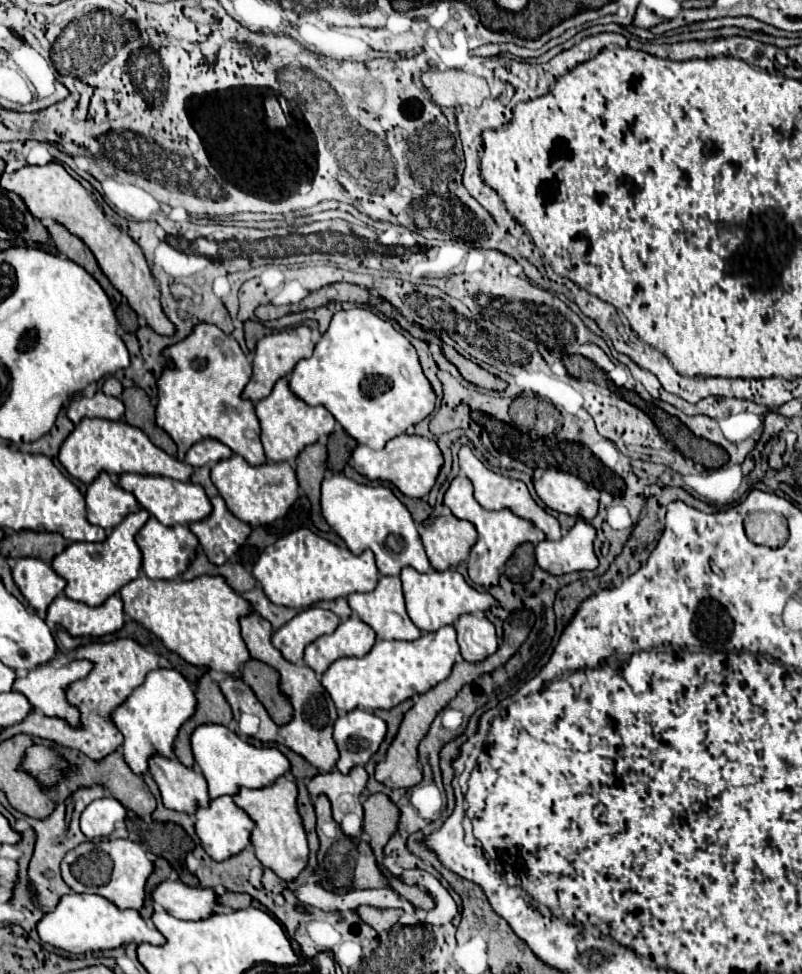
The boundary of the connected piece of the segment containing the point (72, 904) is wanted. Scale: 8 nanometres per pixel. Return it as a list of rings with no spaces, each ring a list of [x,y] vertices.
[[[68,893],[66,897],[60,897],[58,905],[52,911],[44,913],[36,929],[44,943],[50,943],[52,947],[76,955],[88,951],[100,951],[100,949],[114,949],[124,943],[162,945],[166,941],[154,927],[148,927],[144,923],[138,911],[132,909],[120,911],[108,899],[98,895],[86,895],[86,893]]]

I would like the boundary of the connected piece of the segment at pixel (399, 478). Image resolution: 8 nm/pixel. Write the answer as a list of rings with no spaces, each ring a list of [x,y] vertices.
[[[406,433],[390,439],[386,443],[386,447],[380,449],[380,451],[374,451],[366,445],[358,445],[352,453],[352,459],[354,459],[354,469],[360,475],[366,475],[368,479],[378,479],[378,481],[390,481],[406,497],[428,495],[436,477],[438,477],[438,471],[444,463],[442,453],[440,453],[440,449],[434,441],[424,439],[420,435],[406,435]]]

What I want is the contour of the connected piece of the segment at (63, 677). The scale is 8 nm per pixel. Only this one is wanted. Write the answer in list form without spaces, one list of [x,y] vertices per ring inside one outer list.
[[[72,661],[68,667],[62,667],[62,669],[56,669],[50,663],[48,665],[40,665],[38,669],[28,671],[24,677],[18,677],[14,681],[14,691],[22,693],[34,705],[34,709],[38,709],[40,713],[50,715],[50,717],[62,717],[62,719],[66,719],[72,725],[78,725],[78,711],[76,711],[76,707],[68,705],[64,689],[72,681],[78,681],[78,679],[86,677],[90,673],[90,669],[92,669],[90,661]]]

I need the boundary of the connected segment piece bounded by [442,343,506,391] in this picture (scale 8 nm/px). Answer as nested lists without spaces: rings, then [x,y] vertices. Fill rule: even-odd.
[[[443,343],[442,350],[444,356],[448,358],[448,361],[450,361],[452,365],[456,365],[456,369],[460,371],[460,375],[462,375],[466,381],[470,381],[472,385],[482,387],[482,389],[492,389],[492,391],[502,391],[502,389],[506,387],[506,383],[504,383],[502,379],[494,377],[492,373],[484,371],[480,365],[476,365],[476,363],[472,363],[470,359],[462,357],[460,353],[456,353],[449,345]]]

